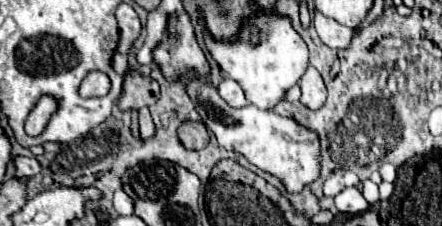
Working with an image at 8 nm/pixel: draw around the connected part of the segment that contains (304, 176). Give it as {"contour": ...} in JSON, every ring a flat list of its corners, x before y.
{"contour":[[203,74,191,78,185,90,207,130,215,134,219,146,225,150,233,148,257,168,281,178,287,192,301,192,305,184,319,176,319,138,315,138,315,132,299,126,293,118,283,118,271,110,259,110,251,104,243,108,231,108,209,82,209,76]]}

